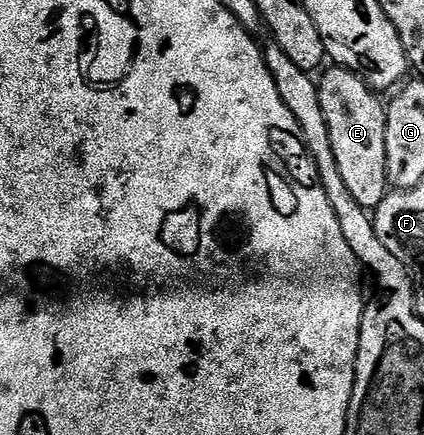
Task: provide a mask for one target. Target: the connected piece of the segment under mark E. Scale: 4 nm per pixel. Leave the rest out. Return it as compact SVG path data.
M331 67L322 78L318 78L319 102L321 111L325 111L325 123L329 123L329 143L333 143L333 155L337 158L337 168L341 170L341 179L345 187L361 207L374 211L388 195L389 186L386 177L385 127L386 113L384 102L379 102L376 90L370 89L353 71Z

